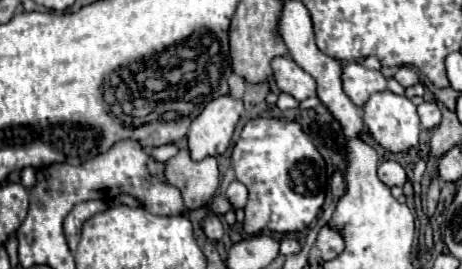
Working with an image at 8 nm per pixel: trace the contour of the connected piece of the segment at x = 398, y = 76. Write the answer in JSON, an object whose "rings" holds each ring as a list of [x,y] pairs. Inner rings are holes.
{"rings":[[[401,66],[401,68],[395,72],[393,78],[395,78],[401,86],[405,86],[405,88],[415,86],[415,84],[419,82],[419,74],[417,74],[413,68],[409,68],[409,66]]]}

